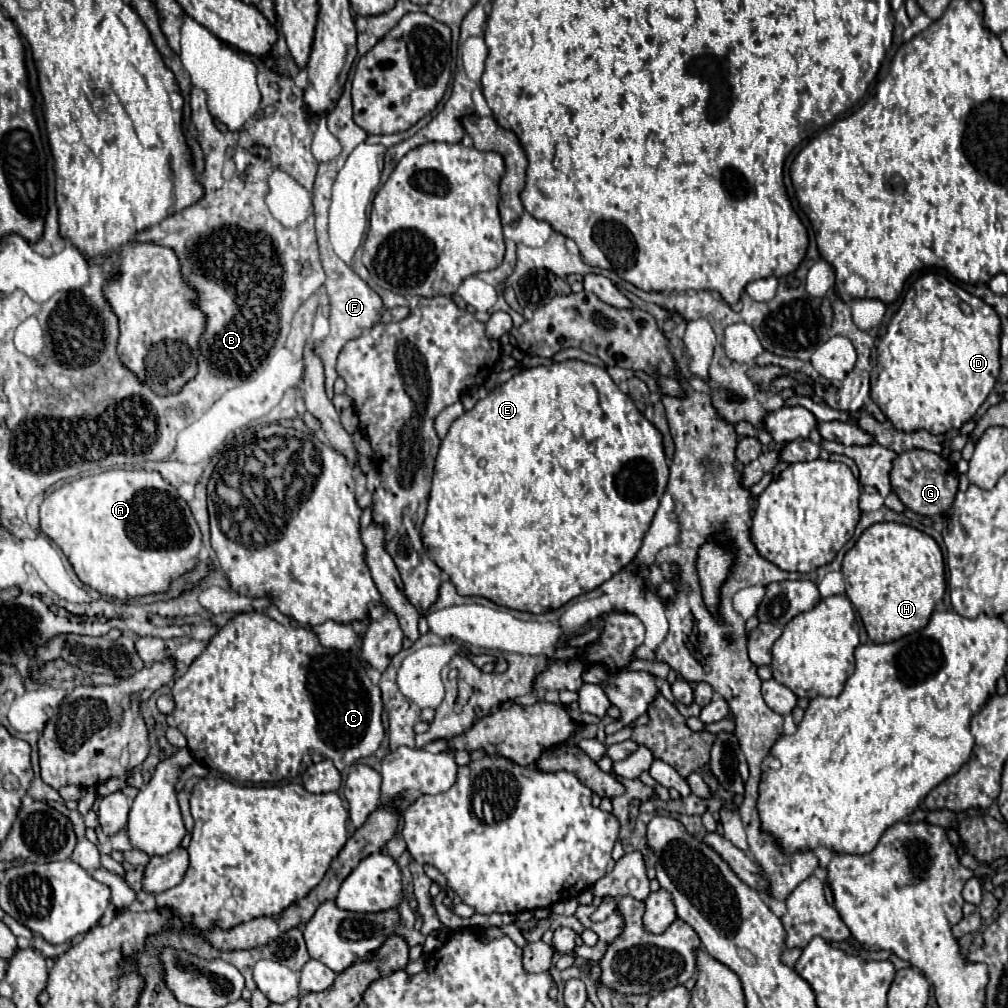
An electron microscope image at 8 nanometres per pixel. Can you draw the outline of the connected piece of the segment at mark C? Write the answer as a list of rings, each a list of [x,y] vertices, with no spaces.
[[[271,596],[255,598],[249,612],[239,612],[237,616],[233,616],[209,640],[209,644],[201,652],[201,656],[195,658],[193,664],[189,666],[189,670],[181,678],[175,680],[175,684],[171,688],[171,694],[173,694],[173,700],[175,700],[175,710],[167,716],[167,724],[173,726],[173,728],[179,728],[185,734],[185,738],[189,742],[189,750],[199,764],[213,768],[221,774],[227,774],[229,778],[233,778],[237,782],[275,784],[275,782],[281,782],[281,780],[293,780],[293,778],[301,776],[311,764],[317,764],[321,760],[333,760],[337,770],[343,772],[347,766],[359,762],[361,758],[371,756],[381,746],[381,740],[385,736],[385,728],[383,728],[383,720],[381,720],[381,712],[383,712],[381,688],[371,682],[371,678],[367,674],[367,666],[353,652],[345,652],[345,650],[337,650],[337,648],[325,648],[325,646],[321,646],[321,642],[319,642],[319,638],[313,630],[301,628],[301,626],[295,628],[291,624],[281,624],[277,620],[271,620],[271,616],[265,612],[269,606],[273,606]]]

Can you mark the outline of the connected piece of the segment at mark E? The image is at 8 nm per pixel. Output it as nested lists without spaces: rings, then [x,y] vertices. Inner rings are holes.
[[[563,360],[551,366],[529,368],[515,374],[503,386],[491,390],[487,398],[475,404],[473,410],[465,412],[451,424],[435,460],[429,508],[421,528],[423,546],[427,548],[429,558],[443,572],[449,574],[461,596],[483,596],[511,610],[543,614],[549,610],[557,610],[573,598],[599,588],[603,582],[611,580],[617,572],[621,572],[635,560],[637,552],[643,546],[643,538],[651,526],[659,500],[665,492],[667,478],[669,466],[665,462],[661,432],[637,410],[635,402],[619,390],[619,386],[611,380],[605,368],[581,360]]]

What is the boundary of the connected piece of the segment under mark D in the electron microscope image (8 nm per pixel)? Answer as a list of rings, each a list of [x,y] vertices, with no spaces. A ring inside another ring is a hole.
[[[929,272],[909,288],[901,308],[887,326],[887,334],[878,342],[877,362],[871,372],[871,398],[897,430],[927,430],[931,434],[957,430],[975,416],[999,378],[999,338],[1001,320],[987,302],[967,294],[945,276]]]

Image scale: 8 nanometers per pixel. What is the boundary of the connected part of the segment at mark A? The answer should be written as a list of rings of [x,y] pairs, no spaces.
[[[109,470],[53,490],[41,504],[41,532],[63,550],[83,584],[119,600],[165,592],[173,578],[195,566],[201,550],[201,532],[187,502],[157,472],[147,470]]]

